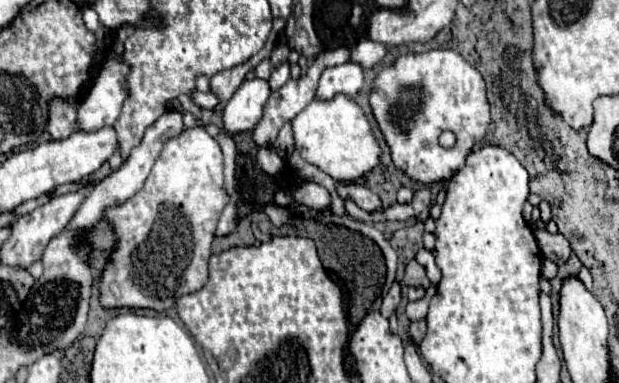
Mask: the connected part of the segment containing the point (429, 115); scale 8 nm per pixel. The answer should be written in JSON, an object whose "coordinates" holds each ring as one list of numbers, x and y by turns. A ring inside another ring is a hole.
{"coordinates":[[429,50,425,54,399,56,393,66,383,68,375,78,371,90,371,108,381,132,387,138,395,168,405,172,411,180,423,184,449,180,463,166,465,156,471,152,473,144,485,136,491,122,485,82,481,74,471,64,467,64,455,50],[443,130,451,130,457,136,453,148,441,148,439,136]]}

